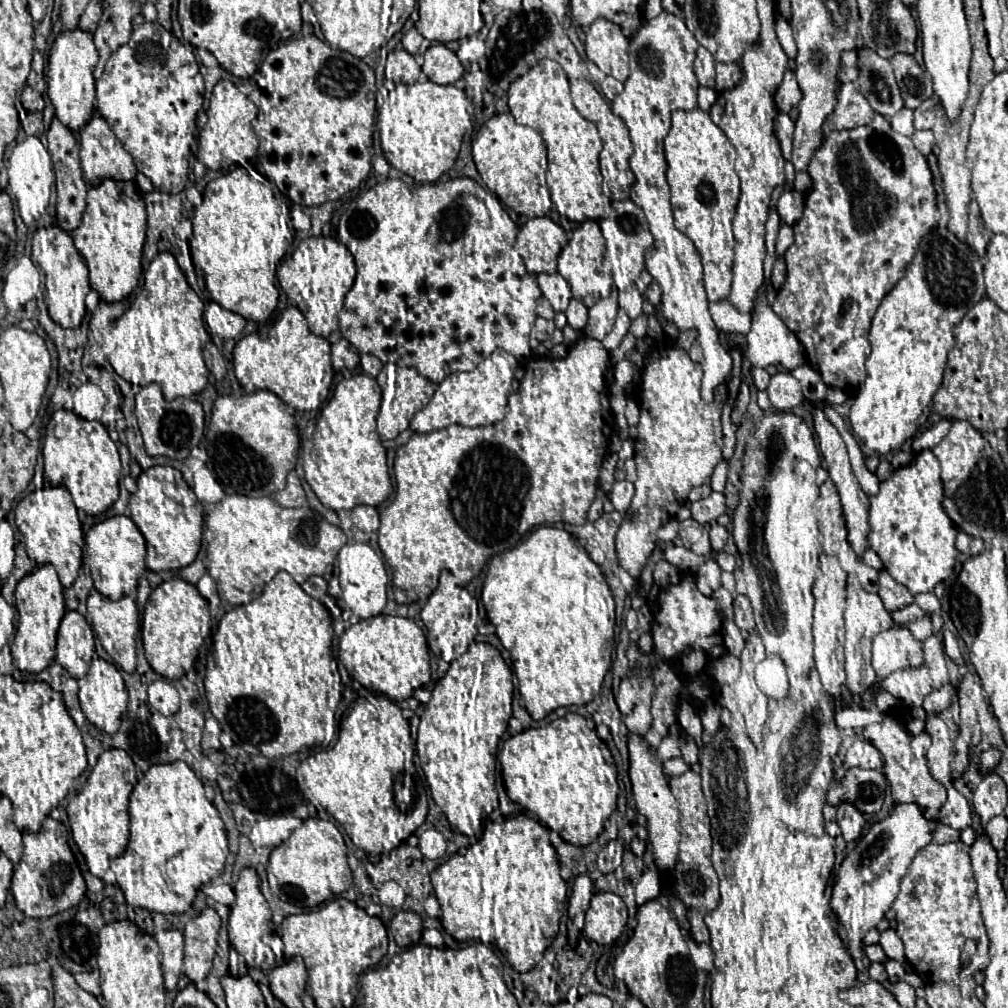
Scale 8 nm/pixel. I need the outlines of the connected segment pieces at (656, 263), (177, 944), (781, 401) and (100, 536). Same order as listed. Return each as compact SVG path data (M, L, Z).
M662 12L656 18L650 18L642 24L642 28L630 38L630 76L624 82L624 92L618 94L612 102L612 112L616 116L620 116L630 132L630 140L632 140L632 156L630 156L630 170L636 176L636 184L632 186L632 202L644 212L644 218L648 222L648 228L656 240L656 248L652 252L646 254L646 270L650 272L650 276L654 278L654 282L660 286L662 290L662 306L660 306L660 314L666 322L672 322L680 332L686 330L696 330L698 338L696 342L700 344L702 350L702 400L706 404L714 404L714 390L718 386L724 386L730 378L732 378L732 358L726 350L726 346L720 342L718 336L718 328L714 326L714 320L710 318L710 310L708 310L708 298L704 294L702 288L702 262L700 262L700 254L696 250L696 246L690 242L690 238L686 234L682 234L680 230L676 230L674 220L672 220L672 210L670 210L670 186L666 182L666 160L664 160L664 150L662 150L662 140L666 138L668 130L670 130L670 114L674 110L694 110L696 108L696 76L692 72L692 62L694 62L694 54L696 54L698 42L694 40L692 32L686 28L684 20Z
M170 932L164 942L160 942L162 952L162 972L164 972L164 984L166 990L174 990L178 984L178 978L182 976L184 968L184 950L182 950L182 936L176 932Z
M776 372L768 382L768 400L776 410L792 410L804 402L800 382L790 372Z
M112 516L104 522L92 526L86 534L86 564L90 568L94 588L106 598L122 598L132 594L144 574L144 556L146 556L146 540L140 530L132 524L128 516Z

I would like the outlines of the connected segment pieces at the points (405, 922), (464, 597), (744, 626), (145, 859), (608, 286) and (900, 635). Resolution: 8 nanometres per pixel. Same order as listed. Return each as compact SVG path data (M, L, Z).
M398 912L390 922L390 932L398 946L408 948L420 940L422 920L414 912Z
M444 570L440 574L440 586L430 594L426 606L420 610L420 618L424 622L427 642L430 651L437 656L452 662L456 658L460 658L462 654L466 654L468 646L476 640L478 630L476 630L476 622L478 622L478 602L468 592L466 588L458 586L454 582L454 576Z
M734 596L734 622L740 630L754 630L754 616L744 596Z
M186 762L156 764L142 776L144 790L130 796L130 840L126 854L112 858L110 870L126 902L174 914L190 910L202 884L218 878L230 854L228 834L216 806L204 796L202 782Z
M586 220L574 230L568 246L562 248L556 264L558 264L558 274L568 282L574 298L580 300L586 308L590 308L594 302L610 295L614 280L604 260L604 238L596 220Z
M892 626L890 630L884 630L882 634L876 634L872 640L872 668L880 678L886 678L888 674L902 670L902 668L916 668L924 664L922 656L922 642L916 640L906 626Z

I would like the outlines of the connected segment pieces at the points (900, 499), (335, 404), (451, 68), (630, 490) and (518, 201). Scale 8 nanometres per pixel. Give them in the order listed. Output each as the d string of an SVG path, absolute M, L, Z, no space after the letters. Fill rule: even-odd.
M930 450L916 454L912 464L896 468L886 480L880 482L880 490L868 498L868 544L878 552L886 572L902 586L906 586L912 594L932 592L934 586L954 574L954 566L958 562L958 550L954 546L958 526L948 518L944 510L944 486L940 480L940 462L934 458Z
M354 374L335 385L329 402L321 409L312 446L302 456L304 478L328 510L352 510L354 506L378 507L392 493L387 450L374 424L380 408L380 386L366 374Z
M432 44L424 54L422 74L436 84L454 84L462 78L464 68L456 54L452 54L444 44Z
M620 480L620 482L614 482L614 488L610 492L610 502L614 506L614 510L618 512L626 512L630 502L634 498L634 484L626 482L626 480Z
M508 112L494 114L474 136L471 143L471 154L474 164L476 164L476 170L480 172L484 184L504 206L508 206L516 214L522 214L528 218L546 216L550 212L552 200L550 200L548 188L542 184L542 174L546 172L546 148L544 148L544 142L536 130L516 124L512 114L508 114Z

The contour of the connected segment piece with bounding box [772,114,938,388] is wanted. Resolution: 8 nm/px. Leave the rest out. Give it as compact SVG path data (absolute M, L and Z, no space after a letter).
M874 114L872 122L866 126L854 126L854 128L846 128L846 130L836 130L834 132L834 144L832 146L822 146L814 152L810 164L808 164L808 174L812 178L812 190L806 198L806 208L804 208L804 216L800 218L798 224L794 224L794 244L786 250L784 254L784 262L786 262L786 284L784 288L778 292L772 310L784 320L784 324L796 334L796 338L802 342L804 350L806 350L806 358L812 366L818 368L822 380L826 386L830 388L846 388L846 386L862 386L862 382L866 380L866 368L864 368L864 360L870 352L868 346L868 330L870 330L870 322L872 316L880 304L880 300L890 292L890 288L902 278L902 274L906 272L906 266L912 262L916 250L918 250L918 242L920 238L938 224L938 208L936 208L936 192L934 192L934 184L932 184L932 174L926 166L926 160L920 152L916 152L912 138L902 136L898 132L892 130L890 122L880 116Z

